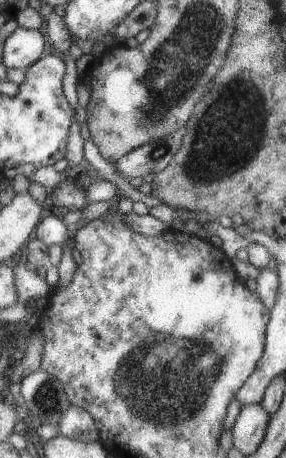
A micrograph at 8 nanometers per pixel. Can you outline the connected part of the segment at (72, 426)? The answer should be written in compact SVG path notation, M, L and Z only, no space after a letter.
M68 405L56 426L58 434L69 439L92 442L99 440L99 430L94 419L82 407Z

